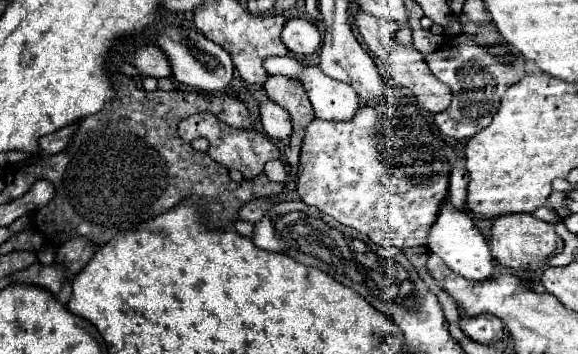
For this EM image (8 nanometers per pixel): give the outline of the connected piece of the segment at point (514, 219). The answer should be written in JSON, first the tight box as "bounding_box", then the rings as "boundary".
{"bounding_box":[490,213,562,269],"boundary":[[[506,213],[500,215],[492,221],[490,229],[490,251],[496,263],[502,267],[512,267],[512,269],[522,269],[526,265],[540,265],[548,261],[548,257],[556,255],[562,249],[562,239],[556,235],[554,225],[540,221],[532,217],[530,213]]]}

